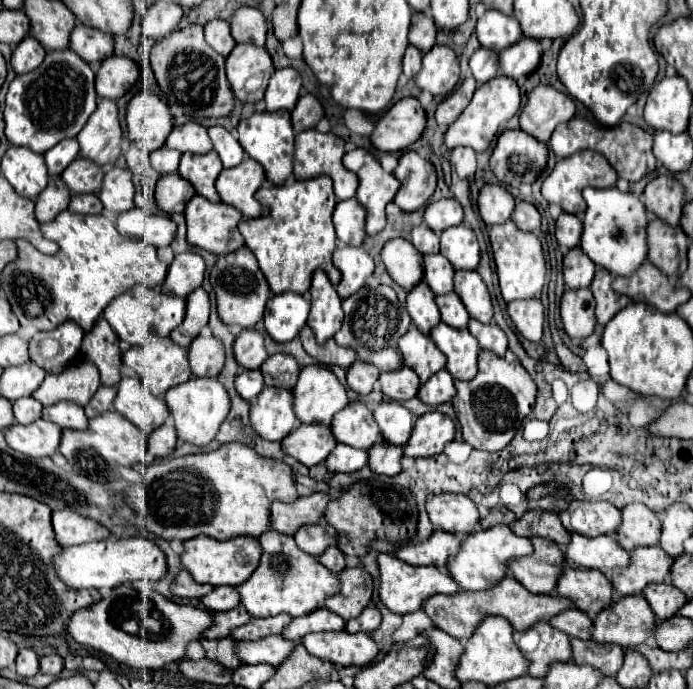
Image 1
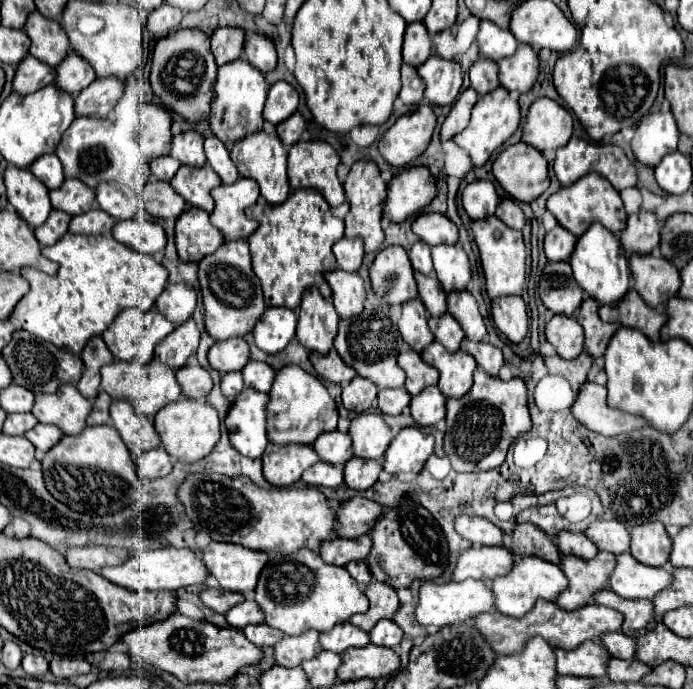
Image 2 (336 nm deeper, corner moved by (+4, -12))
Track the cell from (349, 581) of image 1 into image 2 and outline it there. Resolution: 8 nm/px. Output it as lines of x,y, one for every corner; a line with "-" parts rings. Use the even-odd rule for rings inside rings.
373,580
367,586
365,594
367,594
371,606
367,612
351,616
351,622
357,628
369,632
381,618
393,618
395,616
395,612
399,610
399,598
397,598
395,588
391,588
389,584
377,582
377,580

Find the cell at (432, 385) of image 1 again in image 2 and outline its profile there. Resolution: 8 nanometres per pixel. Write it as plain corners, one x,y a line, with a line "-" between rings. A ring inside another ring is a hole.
427,386
411,398
411,416
419,426
433,426
445,418
445,396
437,386

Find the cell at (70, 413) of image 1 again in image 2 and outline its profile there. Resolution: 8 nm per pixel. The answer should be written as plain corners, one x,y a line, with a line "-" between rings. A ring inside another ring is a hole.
37,424
35,428
27,430
25,438
41,452
45,454
47,450
51,450
61,438
63,438
63,432
55,426
47,426
47,424

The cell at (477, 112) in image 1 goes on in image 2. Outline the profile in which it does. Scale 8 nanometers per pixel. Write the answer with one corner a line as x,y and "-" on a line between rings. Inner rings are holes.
499,86
493,92
479,96
479,100
473,108
469,126
463,132
459,132
453,140
455,140
455,144
459,144
459,148
469,152
473,166
483,166
491,158
491,154
513,136
513,132
519,128
519,122
521,122
521,110
519,110
517,100
513,100
509,96
509,92
503,86

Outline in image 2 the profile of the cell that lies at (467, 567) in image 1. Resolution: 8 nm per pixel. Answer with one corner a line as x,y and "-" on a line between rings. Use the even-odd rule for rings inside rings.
515,556
515,568
507,576
495,578
491,588
495,592
495,606
497,606
497,610
507,614
507,616
521,618
521,616
525,616
535,606
535,602
539,598
555,602
557,596
567,586
569,586
569,580
567,580
567,576
563,574
563,570
557,564
539,560
535,556
525,556
525,558
523,556

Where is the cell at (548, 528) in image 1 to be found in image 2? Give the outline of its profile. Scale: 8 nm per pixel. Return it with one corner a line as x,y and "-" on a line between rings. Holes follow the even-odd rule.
561,532
557,538
555,538
557,546
559,546
559,552
563,556
567,554
573,554
573,556
579,556
579,558
593,558
599,548
595,544
591,544
591,540
585,536
585,534
575,534
575,532

